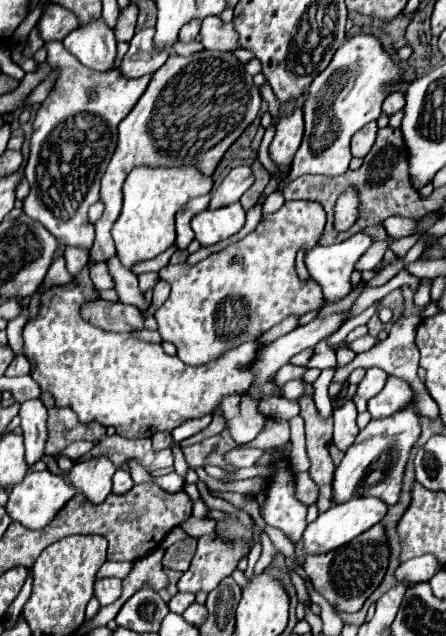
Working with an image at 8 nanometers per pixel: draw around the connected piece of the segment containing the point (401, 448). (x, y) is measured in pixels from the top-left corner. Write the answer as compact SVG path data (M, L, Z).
M410 405L392 417L370 421L356 437L352 447L344 453L344 459L334 471L332 503L346 503L352 497L378 497L388 505L394 505L400 495L400 483L410 447L420 435L416 409Z

